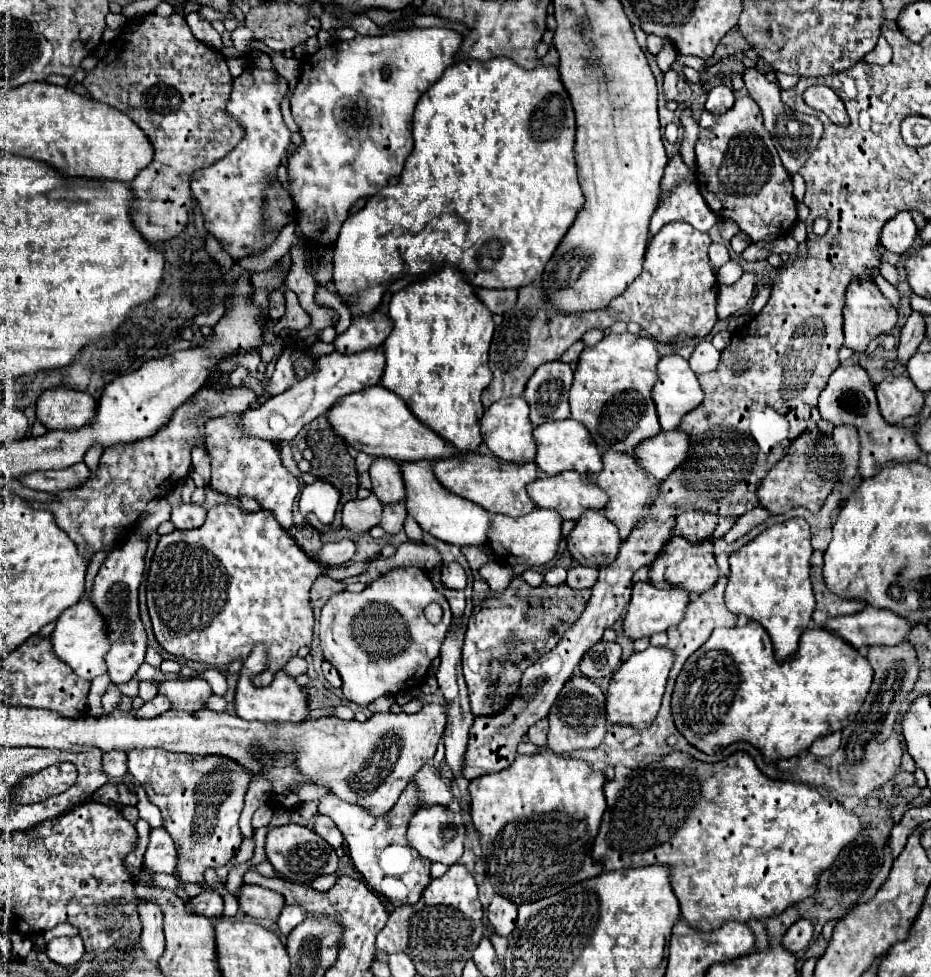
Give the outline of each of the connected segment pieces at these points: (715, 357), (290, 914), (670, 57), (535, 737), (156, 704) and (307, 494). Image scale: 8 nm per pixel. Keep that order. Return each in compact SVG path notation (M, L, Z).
M701 342L701 344L697 344L695 352L691 354L689 364L691 364L691 370L699 376L699 374L715 370L719 360L721 360L721 352L715 350L711 342Z
M287 904L277 920L279 930L287 936L297 924L301 924L307 918L307 912L303 912L303 908L299 904Z
M665 40L663 48L661 48L659 54L657 54L657 64L659 64L661 72L667 72L667 70L669 70L669 66L675 62L675 56L677 56L675 46L673 46L669 40Z
M543 718L543 720L539 720L537 724L533 724L533 726L529 728L527 736L529 736L529 740L531 740L533 744L537 744L537 746L547 746L547 730L549 730L549 722Z
M157 694L151 701L144 703L144 705L135 711L135 715L142 719L154 718L163 712L170 709L170 701L163 695Z
M317 480L313 484L307 484L301 492L299 510L301 516L307 518L309 514L315 514L321 524L331 524L341 494L337 488L325 480Z

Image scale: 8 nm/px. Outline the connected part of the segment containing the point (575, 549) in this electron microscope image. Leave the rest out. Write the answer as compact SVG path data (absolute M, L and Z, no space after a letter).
M585 510L567 536L567 548L581 566L601 568L617 558L621 538L601 510Z

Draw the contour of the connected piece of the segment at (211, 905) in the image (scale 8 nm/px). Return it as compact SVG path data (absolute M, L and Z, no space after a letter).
M207 888L201 894L197 894L195 898L191 898L189 906L195 914L203 914L207 918L213 918L223 912L223 896L217 890Z

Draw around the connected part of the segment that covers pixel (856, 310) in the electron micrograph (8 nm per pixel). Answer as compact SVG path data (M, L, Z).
M853 280L849 284L847 296L845 296L843 316L845 316L845 346L851 348L855 354L867 352L871 338L875 338L879 334L889 334L897 324L895 308L879 292L879 288L875 286L873 280Z

